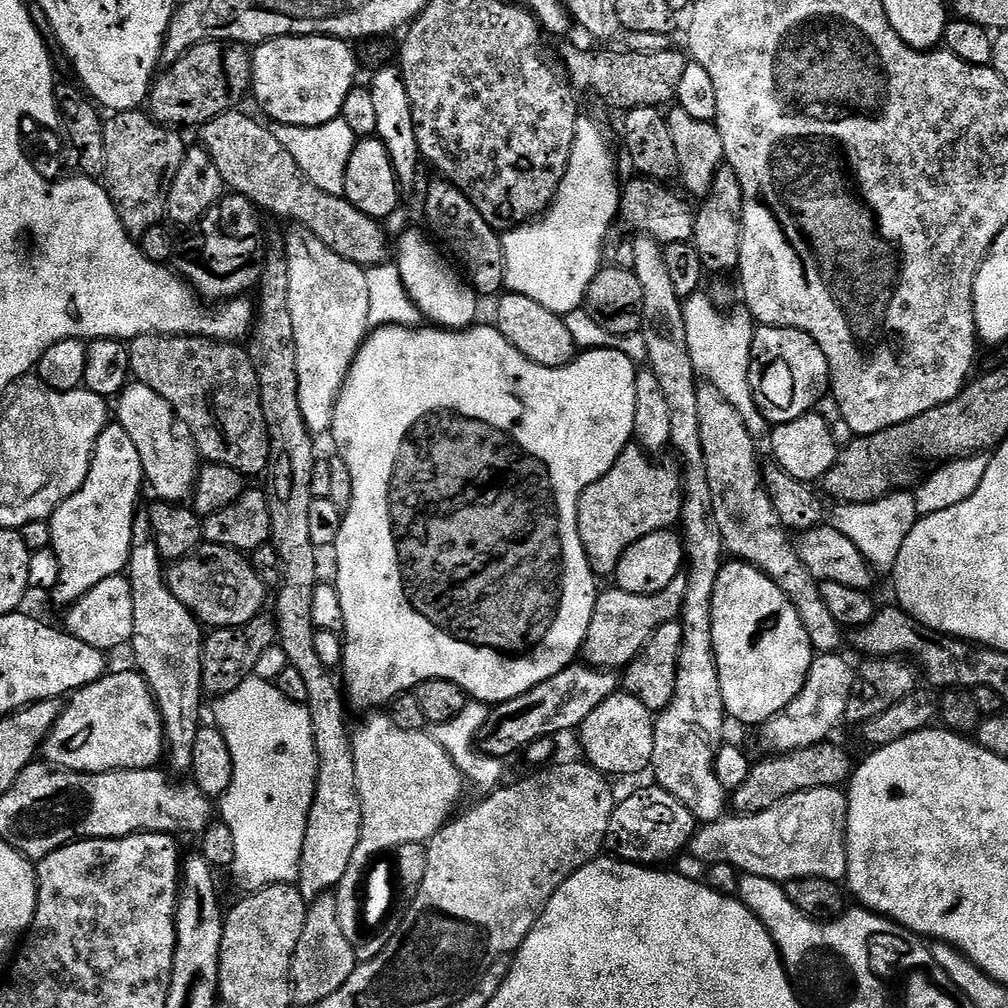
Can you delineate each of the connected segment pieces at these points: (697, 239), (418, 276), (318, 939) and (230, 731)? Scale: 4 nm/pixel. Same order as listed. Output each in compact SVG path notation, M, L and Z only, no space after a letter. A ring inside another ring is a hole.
M727 166L716 171L712 190L703 197L701 208L696 212L691 243L696 245L698 258L702 258L705 273L732 272L740 267L742 254L742 230L744 229L744 195L738 182L738 174Z
M411 228L399 233L400 245L397 248L395 245L394 248L394 263L400 272L402 286L406 286L406 294L410 294L421 317L437 328L459 330L473 327L478 320L475 312L478 297L472 285L453 267L449 257L423 231L420 233L418 229ZM428 304L448 304L452 313L449 316L443 316L442 313L435 312Z
M335 895L320 896L308 905L308 917L306 926L302 926L302 938L298 938L296 953L292 959L292 994L297 1005L311 1006L314 1002L322 1002L322 998L330 998L346 978L355 970L358 957L354 949L353 941L348 940L342 934L342 928L338 926L338 906Z
M249 678L242 682L232 692L219 697L215 701L216 720L215 727L219 728L220 733L226 738L226 746L230 746L230 758L234 762L234 778L230 782L230 790L219 801L218 816L223 824L230 826L230 834L234 834L234 862L230 869L230 875L236 879L236 884L244 890L259 890L269 888L271 884L296 884L300 878L300 859L302 858L302 842L306 834L306 822L310 814L310 806L314 802L316 793L316 771L318 762L316 761L316 751L314 750L314 730L310 726L310 714L307 707L302 704L290 702L279 690L275 683Z

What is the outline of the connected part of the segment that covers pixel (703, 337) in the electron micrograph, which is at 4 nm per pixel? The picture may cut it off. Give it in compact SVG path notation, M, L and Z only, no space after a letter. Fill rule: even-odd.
M708 294L689 296L683 301L683 305L684 317L686 318L686 342L690 346L690 358L696 367L697 377L714 385L718 394L722 394L722 398L738 412L742 422L745 423L753 437L760 438L764 428L766 432L766 421L758 410L758 406L754 402L754 394L750 390L750 362L752 361L752 334L754 331L754 321L751 314L746 310L739 310L740 312L732 312L727 316L726 313L716 309L719 307Z

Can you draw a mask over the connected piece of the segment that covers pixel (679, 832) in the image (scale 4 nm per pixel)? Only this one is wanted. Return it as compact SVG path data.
M659 786L644 788L633 796L621 799L612 811L610 826L606 830L604 848L615 859L623 860L625 864L641 866L664 866L667 860L672 860L680 851L687 849L696 833L698 822L669 792Z

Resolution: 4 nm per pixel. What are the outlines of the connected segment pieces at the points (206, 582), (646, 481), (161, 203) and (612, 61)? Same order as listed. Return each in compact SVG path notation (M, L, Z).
M205 542L186 558L175 561L166 575L174 598L209 629L249 624L263 613L260 611L264 608L266 595L264 583L258 578L251 559L233 548Z
M629 446L622 450L620 457L614 462L614 466L598 482L591 484L580 495L580 501L576 507L576 521L578 522L578 534L582 538L584 553L588 564L597 577L611 577L616 571L622 554L638 538L646 538L646 534L663 532L680 524L680 511L684 505L684 485L679 471L667 468L664 464L655 464L653 457L639 446Z
M144 110L117 112L104 121L106 138L106 181L108 197L116 208L122 226L130 234L142 234L161 223L168 211L168 187L186 151L179 131L159 124Z
M675 47L667 48L658 54L627 50L587 52L584 48L568 48L564 52L563 71L577 93L593 92L602 103L609 104L612 108L663 109L664 104L671 105L675 101L678 82L682 82L682 73L690 63L689 57L683 51L676 51Z

